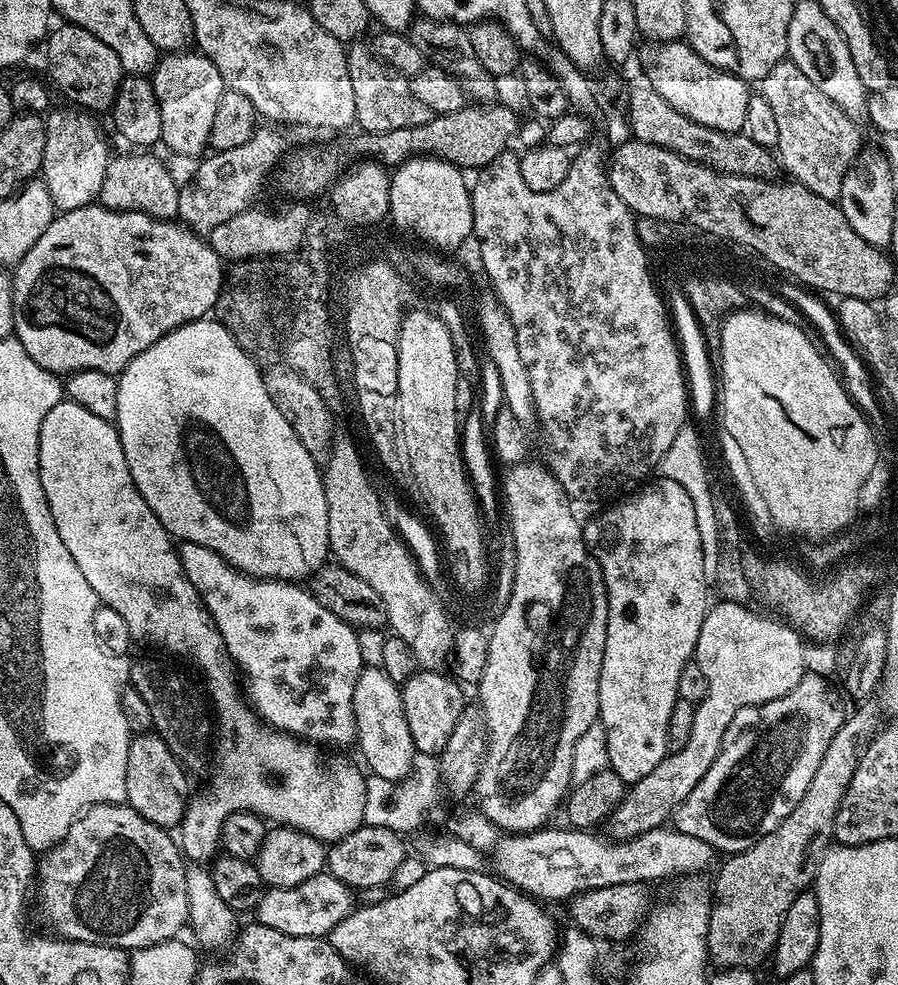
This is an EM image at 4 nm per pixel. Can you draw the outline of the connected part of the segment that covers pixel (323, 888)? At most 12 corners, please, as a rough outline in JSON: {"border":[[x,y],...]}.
{"border":[[325,870],[268,888],[254,916],[282,934],[324,938],[353,910]]}

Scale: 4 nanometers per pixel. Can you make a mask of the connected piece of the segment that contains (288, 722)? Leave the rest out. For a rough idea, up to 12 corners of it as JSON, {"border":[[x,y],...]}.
{"border":[[179,545],[265,725],[356,740],[357,629]]}

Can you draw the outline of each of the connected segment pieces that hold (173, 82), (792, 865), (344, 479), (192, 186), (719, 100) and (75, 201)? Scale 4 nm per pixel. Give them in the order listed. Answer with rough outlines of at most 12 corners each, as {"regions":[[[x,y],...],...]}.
{"regions":[[[199,50],[169,52],[150,79],[163,147],[203,157],[226,91]],[[859,703],[806,794],[714,880],[708,955],[751,968],[776,950],[833,843],[862,748],[881,725]],[[337,439],[322,475],[328,547],[387,608],[425,672],[454,627],[388,521],[359,450]],[[282,129],[205,155],[179,219],[211,234],[250,207],[289,155]],[[683,39],[638,52],[674,110],[723,132],[746,122],[749,85]],[[47,113],[40,172],[57,209],[99,201],[110,151],[95,115]]]}

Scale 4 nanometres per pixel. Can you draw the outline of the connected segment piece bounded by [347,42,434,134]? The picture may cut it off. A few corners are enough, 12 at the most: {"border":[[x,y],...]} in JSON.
{"border":[[369,45],[347,49],[356,124],[427,124],[411,79]]}

